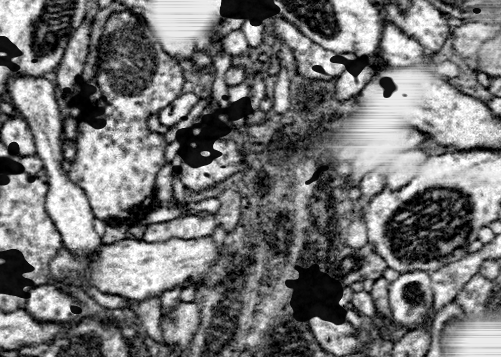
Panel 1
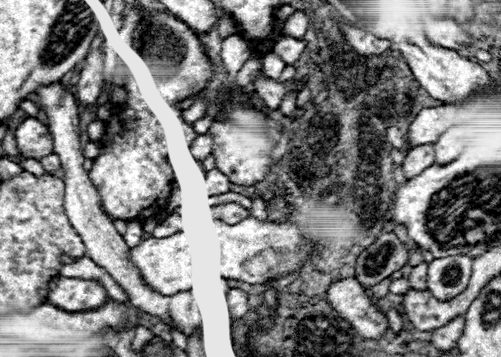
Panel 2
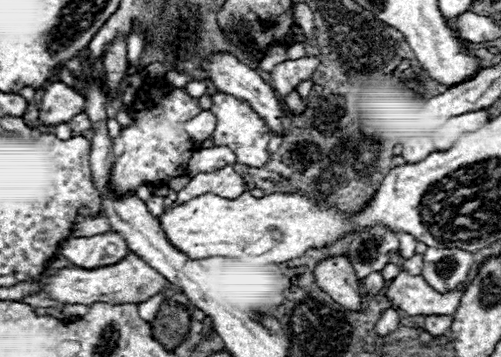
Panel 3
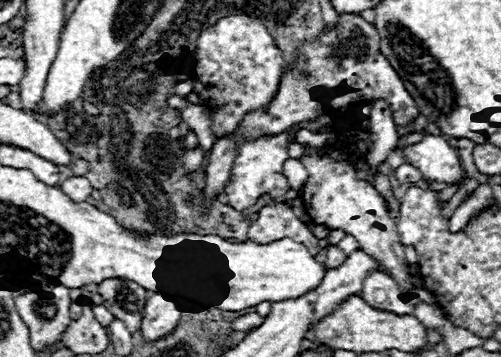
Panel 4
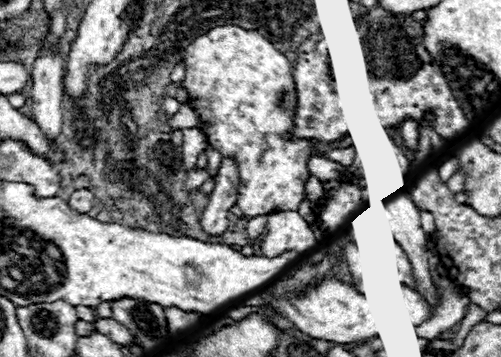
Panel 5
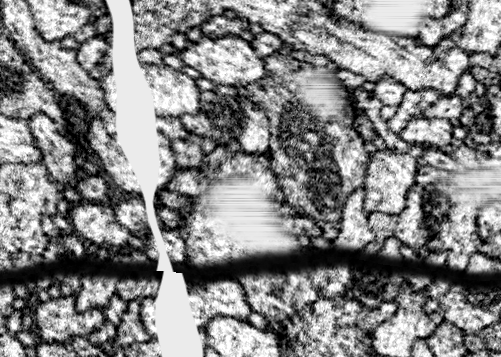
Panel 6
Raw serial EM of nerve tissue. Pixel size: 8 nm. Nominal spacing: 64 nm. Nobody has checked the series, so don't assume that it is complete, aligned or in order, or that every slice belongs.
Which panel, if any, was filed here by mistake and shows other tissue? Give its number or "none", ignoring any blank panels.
6

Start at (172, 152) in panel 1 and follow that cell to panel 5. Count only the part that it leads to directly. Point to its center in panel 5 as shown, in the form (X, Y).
(313, 189)

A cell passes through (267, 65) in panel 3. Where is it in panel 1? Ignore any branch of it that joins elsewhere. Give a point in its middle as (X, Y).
(234, 78)

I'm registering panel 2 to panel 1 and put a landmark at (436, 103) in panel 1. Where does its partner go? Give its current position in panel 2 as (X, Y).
(475, 86)

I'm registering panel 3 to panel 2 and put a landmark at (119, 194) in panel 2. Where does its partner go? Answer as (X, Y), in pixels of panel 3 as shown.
(143, 157)

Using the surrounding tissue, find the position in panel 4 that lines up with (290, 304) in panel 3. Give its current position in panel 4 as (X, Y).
(199, 348)

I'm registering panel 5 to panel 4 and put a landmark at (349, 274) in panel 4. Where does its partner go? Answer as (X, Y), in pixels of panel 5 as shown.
(331, 258)

